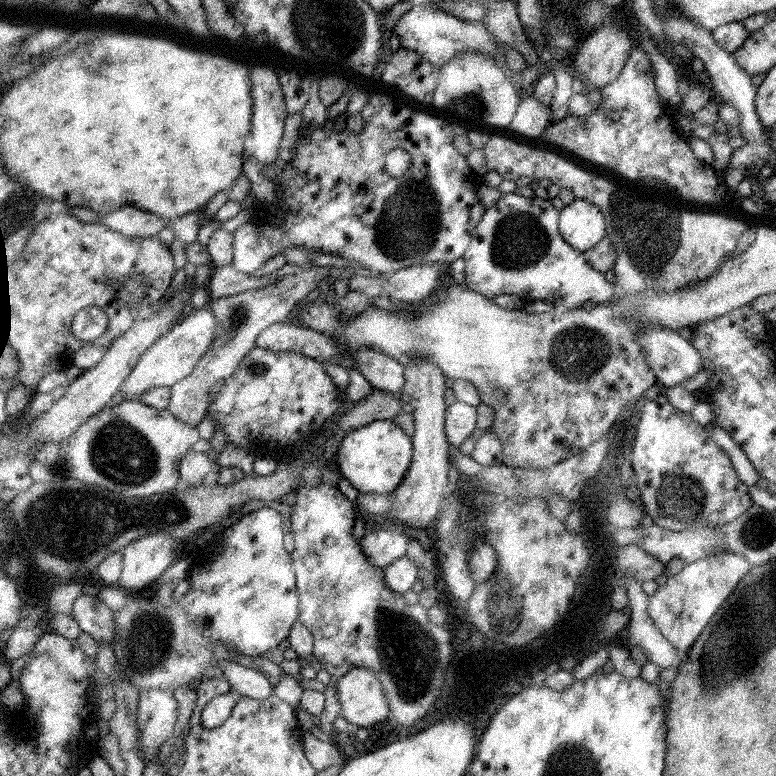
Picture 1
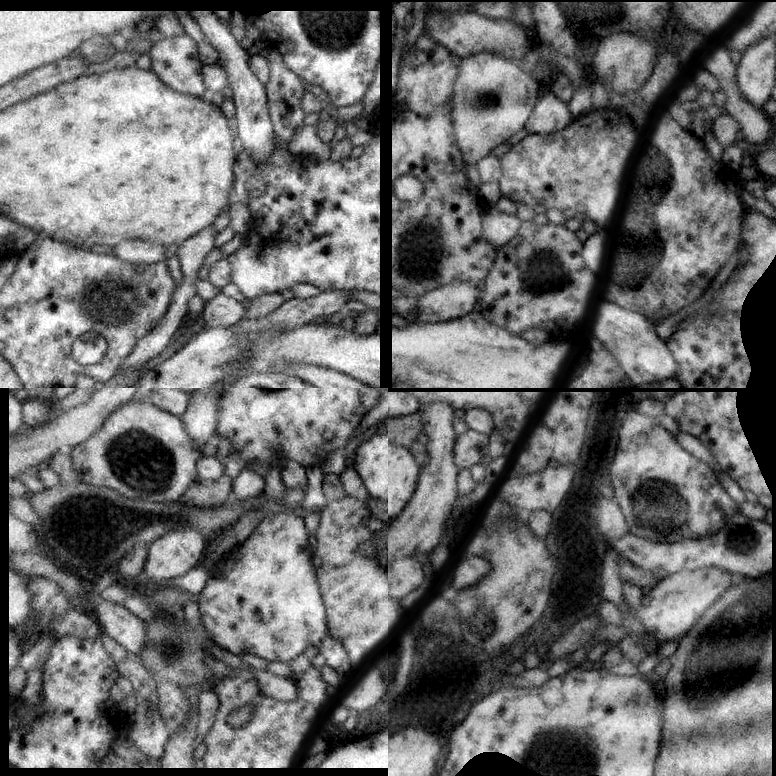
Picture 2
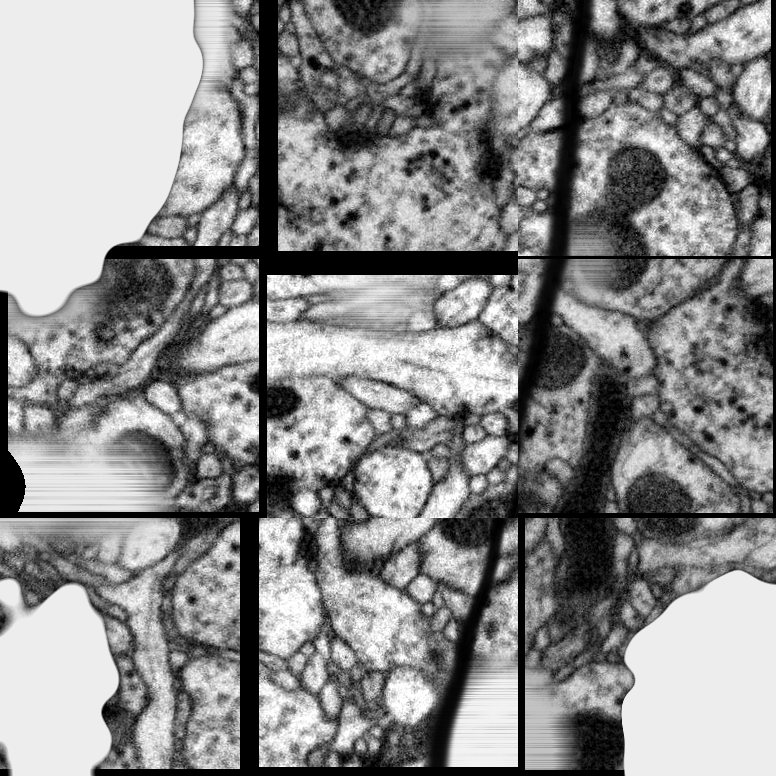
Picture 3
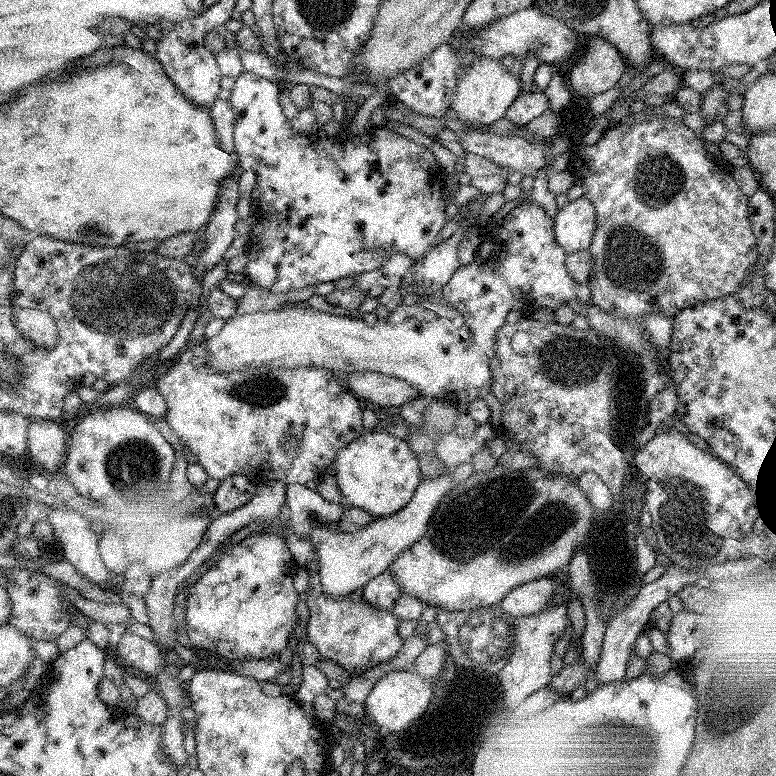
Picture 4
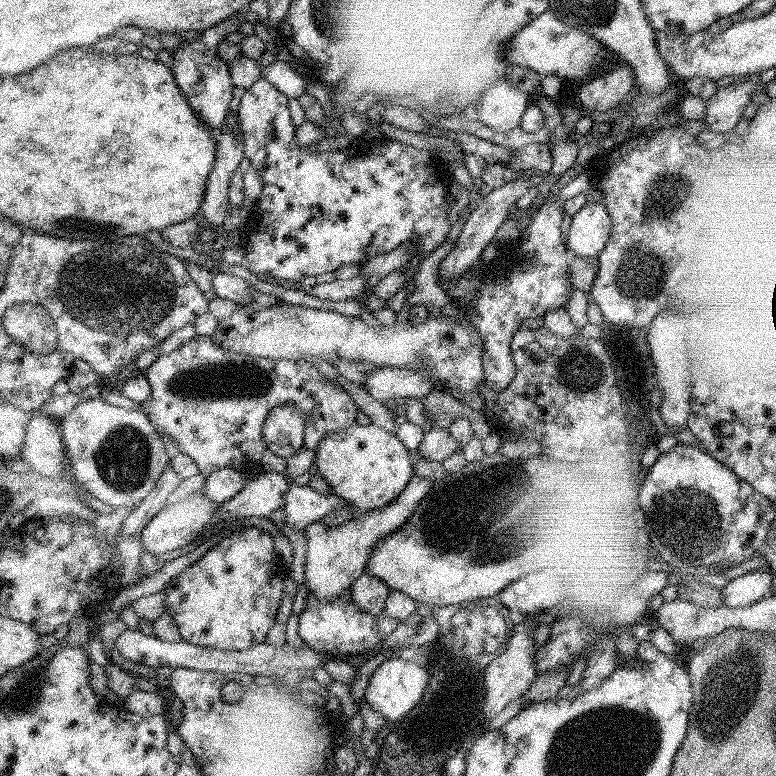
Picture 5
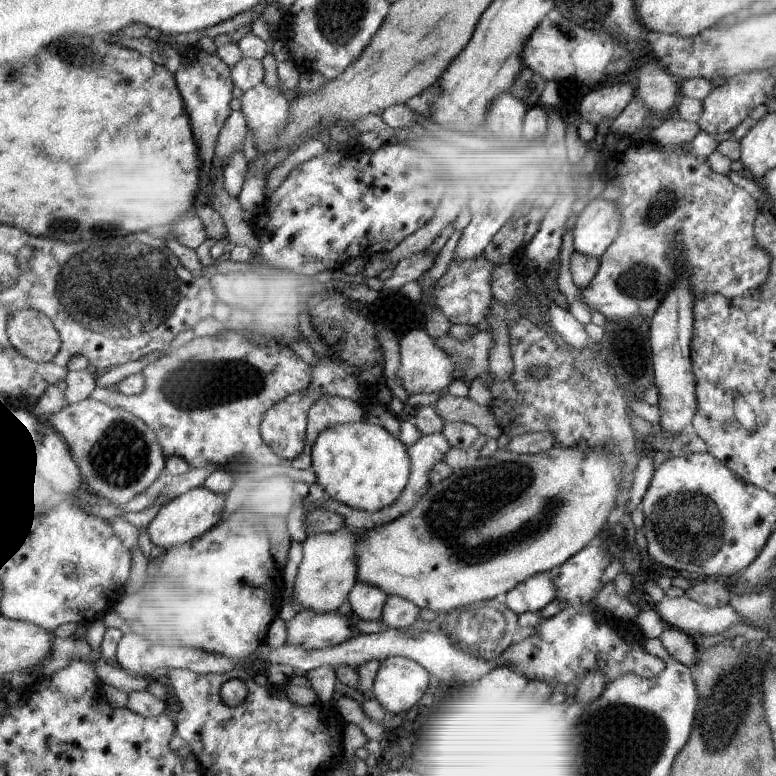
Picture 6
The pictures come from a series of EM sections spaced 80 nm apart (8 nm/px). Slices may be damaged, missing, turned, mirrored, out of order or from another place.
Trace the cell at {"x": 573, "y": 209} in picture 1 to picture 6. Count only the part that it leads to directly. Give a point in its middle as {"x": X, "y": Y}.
{"x": 597, "y": 228}

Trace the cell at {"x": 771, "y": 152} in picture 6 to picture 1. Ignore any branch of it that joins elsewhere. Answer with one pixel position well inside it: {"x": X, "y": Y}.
{"x": 773, "y": 93}

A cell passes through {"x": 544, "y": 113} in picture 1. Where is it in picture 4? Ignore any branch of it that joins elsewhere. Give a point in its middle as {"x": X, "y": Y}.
{"x": 532, "y": 104}

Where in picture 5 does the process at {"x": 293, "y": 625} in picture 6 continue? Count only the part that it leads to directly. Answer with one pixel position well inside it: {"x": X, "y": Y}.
{"x": 343, "y": 629}

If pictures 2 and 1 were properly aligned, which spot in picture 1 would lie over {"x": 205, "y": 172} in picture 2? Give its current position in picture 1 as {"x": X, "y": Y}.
{"x": 213, "y": 136}

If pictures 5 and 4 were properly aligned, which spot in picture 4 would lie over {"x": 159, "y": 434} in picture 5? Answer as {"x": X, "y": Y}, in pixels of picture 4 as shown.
{"x": 168, "y": 441}

